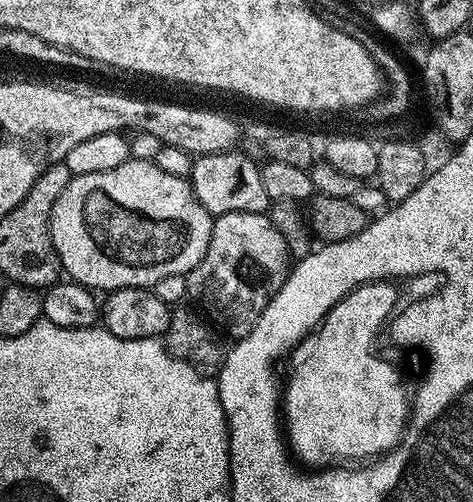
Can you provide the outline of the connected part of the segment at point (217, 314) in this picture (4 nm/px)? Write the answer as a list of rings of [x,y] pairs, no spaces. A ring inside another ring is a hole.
[[[230,212],[229,214],[219,215],[213,221],[210,244],[206,248],[200,263],[186,276],[188,280],[188,298],[191,301],[196,301],[197,304],[195,303],[195,305],[229,339],[239,340],[245,338],[251,332],[254,324],[258,324],[258,316],[262,316],[266,304],[270,304],[270,300],[282,288],[282,284],[288,279],[289,273],[290,257],[286,242],[278,229],[274,228],[269,215],[267,213]]]

